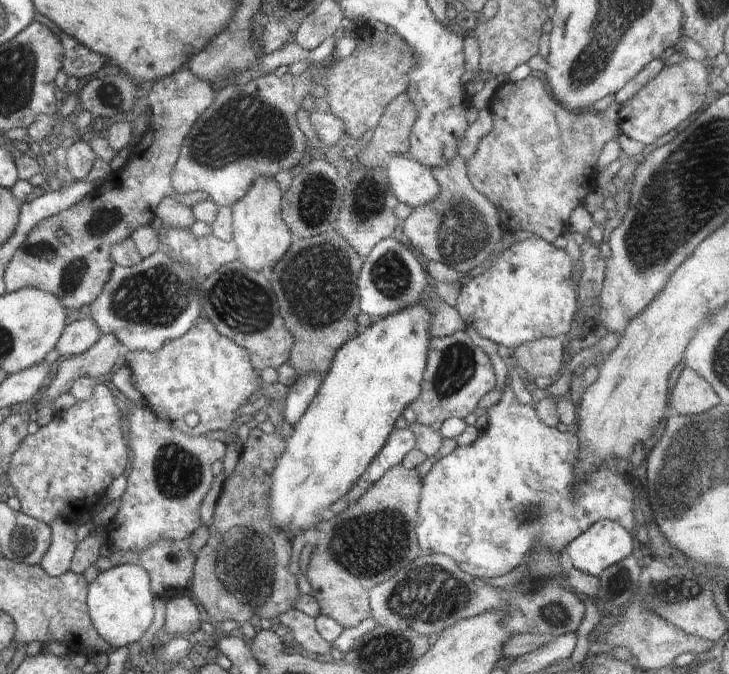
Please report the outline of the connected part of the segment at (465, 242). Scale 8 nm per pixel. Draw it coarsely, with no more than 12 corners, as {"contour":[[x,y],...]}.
{"contour":[[460,155],[432,167],[429,203],[401,221],[420,260],[461,276],[504,234]]}

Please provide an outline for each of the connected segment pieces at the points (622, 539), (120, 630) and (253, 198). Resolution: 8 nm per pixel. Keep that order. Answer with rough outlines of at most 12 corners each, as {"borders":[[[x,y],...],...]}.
{"borders":[[[596,521],[565,546],[565,560],[598,577],[632,554],[618,521]],[[99,572],[87,586],[89,618],[116,650],[154,620],[148,573]],[[260,175],[231,206],[237,259],[268,273],[294,241]]]}

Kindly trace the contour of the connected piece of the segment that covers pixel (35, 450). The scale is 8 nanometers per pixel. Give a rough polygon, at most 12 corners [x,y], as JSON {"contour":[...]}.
{"contour":[[108,381],[12,455],[22,513],[78,525],[130,461]]}

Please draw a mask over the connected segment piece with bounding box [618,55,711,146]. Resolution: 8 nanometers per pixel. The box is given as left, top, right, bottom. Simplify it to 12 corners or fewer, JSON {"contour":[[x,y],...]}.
{"contour":[[702,60],[663,66],[622,103],[621,132],[645,146],[711,90]]}

